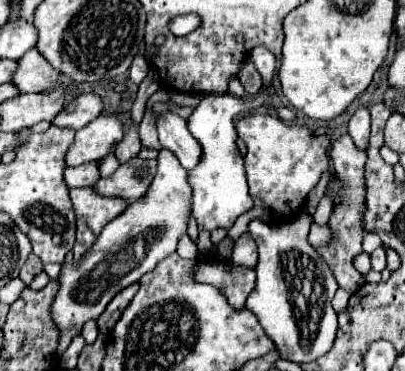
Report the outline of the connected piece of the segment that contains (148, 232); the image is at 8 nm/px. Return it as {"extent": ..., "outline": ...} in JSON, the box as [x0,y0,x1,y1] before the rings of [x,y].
{"extent":[51,149,191,355],"outline":[[[167,149],[159,151],[157,175],[143,199],[131,203],[119,217],[105,225],[91,249],[83,253],[77,263],[61,267],[59,291],[51,303],[51,316],[59,329],[57,353],[61,355],[73,337],[79,337],[83,325],[97,319],[107,303],[131,283],[137,283],[163,255],[171,255],[177,249],[181,233],[185,233],[187,217],[191,209],[191,187],[187,187],[187,171],[179,165],[175,155]]]}

